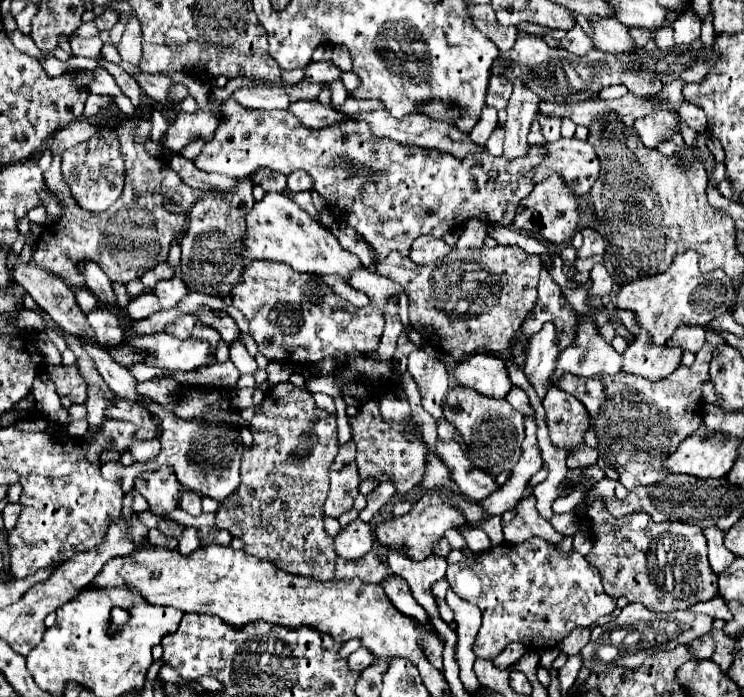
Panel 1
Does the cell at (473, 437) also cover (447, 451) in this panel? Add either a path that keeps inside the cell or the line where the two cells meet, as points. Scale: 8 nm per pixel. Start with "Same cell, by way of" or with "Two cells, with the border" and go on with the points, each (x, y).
Two cells, with the border (458, 438), (463, 443), (469, 460), (478, 469), (484, 470), (494, 477)

